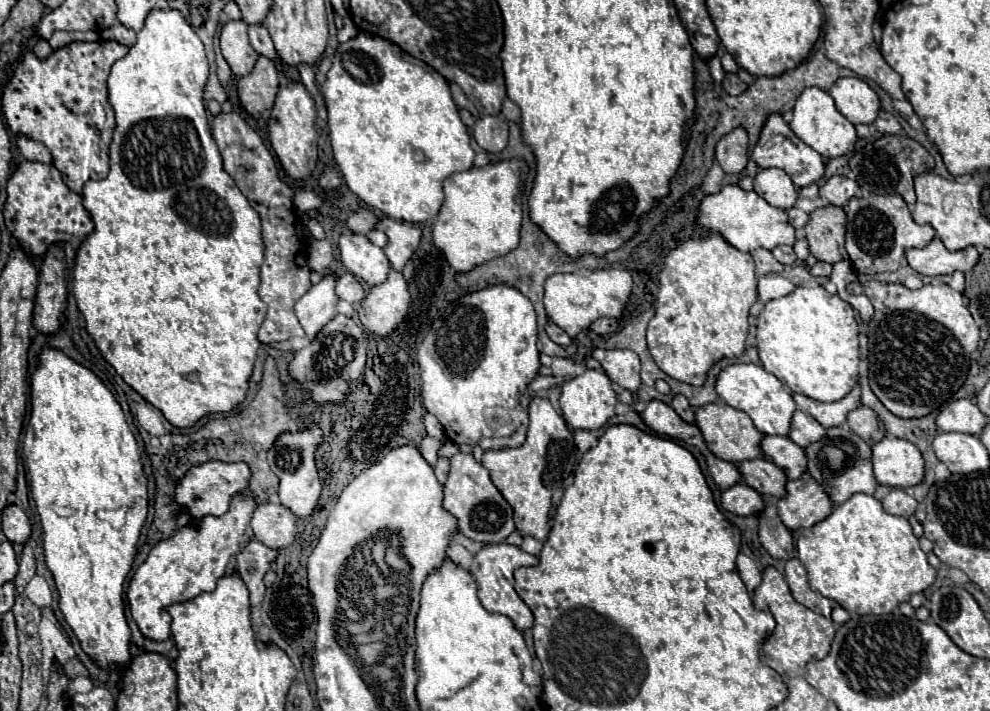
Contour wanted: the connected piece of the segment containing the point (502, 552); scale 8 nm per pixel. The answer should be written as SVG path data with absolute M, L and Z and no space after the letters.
M492 543L492 545L484 545L478 551L478 555L474 557L472 567L470 567L470 573L474 575L474 579L478 583L478 597L484 605L484 609L510 617L518 631L530 629L534 625L534 615L528 609L528 605L514 591L514 571L518 567L534 567L534 565L538 565L538 557L522 551L520 547L514 547L508 543Z

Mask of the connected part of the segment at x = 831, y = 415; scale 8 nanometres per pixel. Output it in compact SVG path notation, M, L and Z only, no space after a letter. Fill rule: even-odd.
M856 383L854 389L844 399L834 401L834 403L820 403L820 401L814 401L806 395L796 395L796 393L794 393L794 401L796 401L800 411L812 415L820 425L830 429L834 425L844 425L850 409L858 407L858 403L860 403L860 385Z

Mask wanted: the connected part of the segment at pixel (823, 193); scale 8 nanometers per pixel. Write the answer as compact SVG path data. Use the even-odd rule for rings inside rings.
M834 175L820 187L820 197L824 197L830 205L844 207L848 203L848 199L862 197L862 191L856 181L842 177L842 175Z

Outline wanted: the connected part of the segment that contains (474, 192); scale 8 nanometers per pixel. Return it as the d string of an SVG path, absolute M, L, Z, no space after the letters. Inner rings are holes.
M498 161L486 167L472 167L462 173L454 173L444 181L444 203L440 207L438 219L432 223L432 243L444 253L446 261L456 269L456 273L468 273L476 265L488 263L502 257L518 247L520 223L522 223L522 199L520 199L520 169L524 161Z

